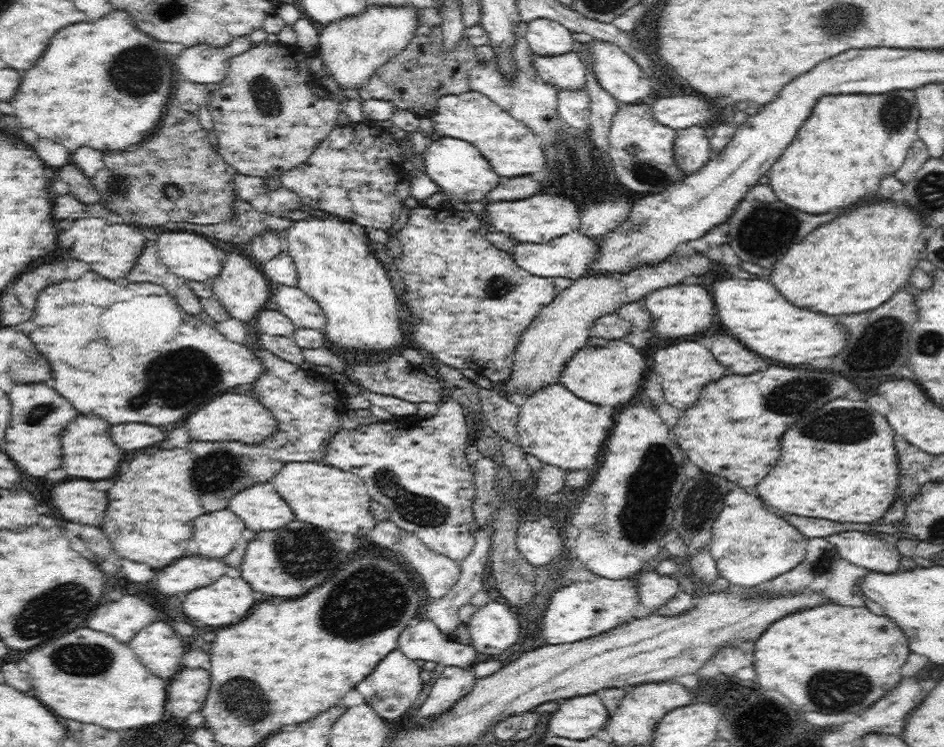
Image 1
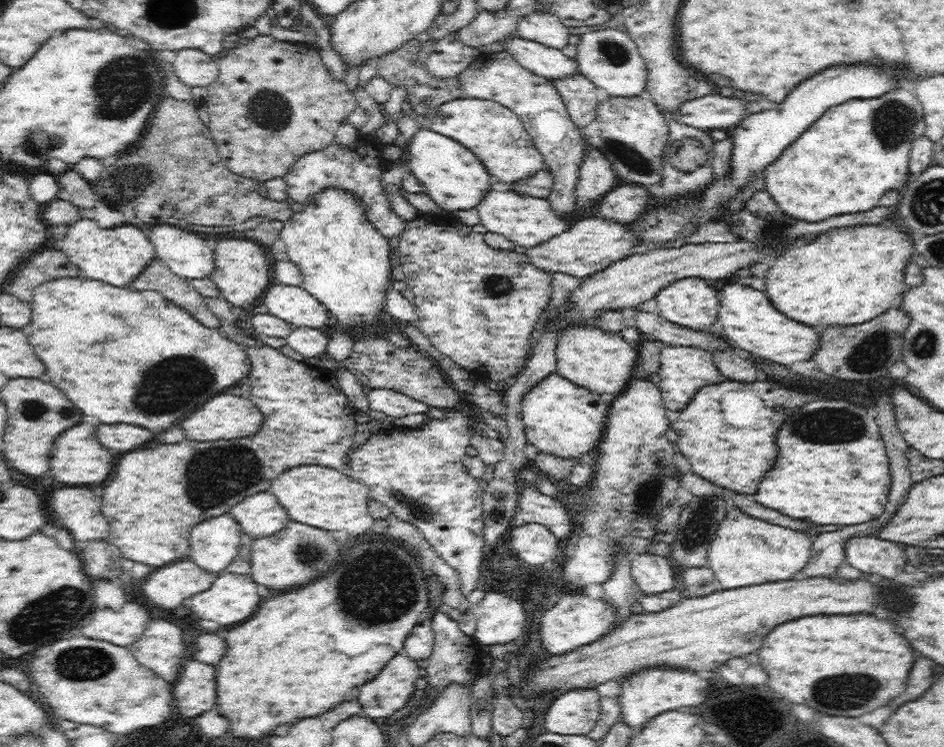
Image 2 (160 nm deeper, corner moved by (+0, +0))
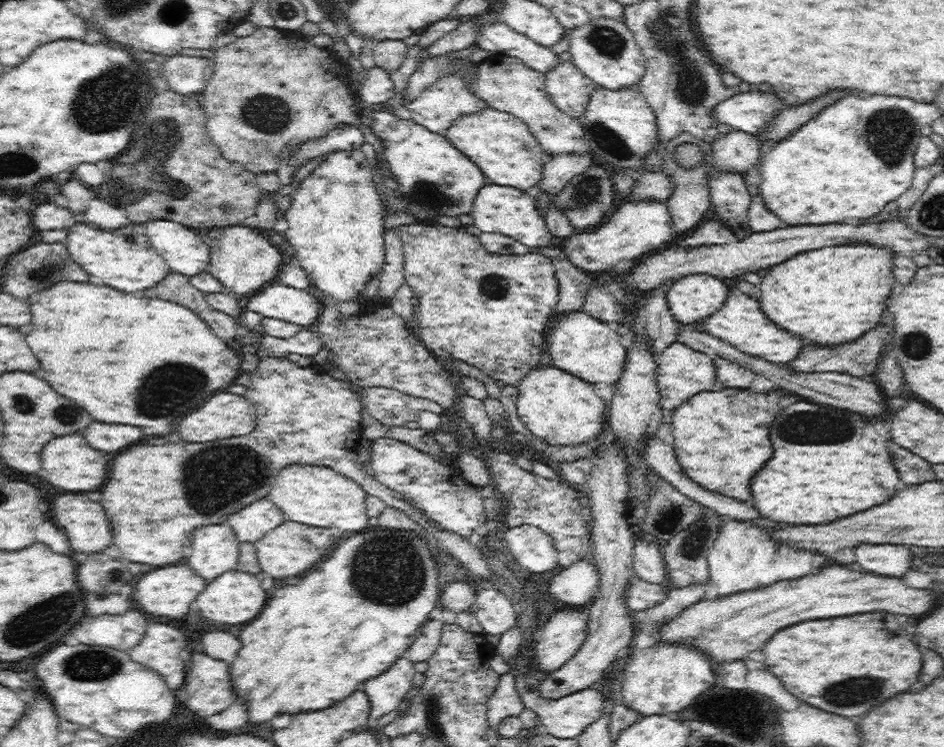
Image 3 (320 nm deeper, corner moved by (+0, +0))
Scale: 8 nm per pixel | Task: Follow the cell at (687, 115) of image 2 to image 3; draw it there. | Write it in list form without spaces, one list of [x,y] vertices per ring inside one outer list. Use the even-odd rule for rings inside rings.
[[[749,91],[720,102],[712,115],[718,122],[754,135],[770,126],[785,105],[774,93]]]

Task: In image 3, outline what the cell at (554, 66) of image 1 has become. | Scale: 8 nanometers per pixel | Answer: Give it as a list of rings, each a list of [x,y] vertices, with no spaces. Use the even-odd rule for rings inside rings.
[[[501,21],[484,24],[475,44],[491,55],[518,58],[525,66],[544,74],[561,62],[552,48],[534,42]]]

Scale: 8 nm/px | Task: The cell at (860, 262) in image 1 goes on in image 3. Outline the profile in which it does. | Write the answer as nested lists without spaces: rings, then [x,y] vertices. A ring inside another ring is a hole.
[[[868,244],[803,252],[772,266],[759,284],[760,308],[780,328],[812,344],[840,346],[878,325],[894,286],[893,254]]]

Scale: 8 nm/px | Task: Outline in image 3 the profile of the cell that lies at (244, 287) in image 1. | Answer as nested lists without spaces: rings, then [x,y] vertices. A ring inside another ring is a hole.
[[[243,224],[214,227],[203,240],[211,250],[211,263],[207,271],[218,279],[226,291],[235,292],[239,297],[258,292],[277,276],[285,254],[268,241],[268,234],[258,227]]]

